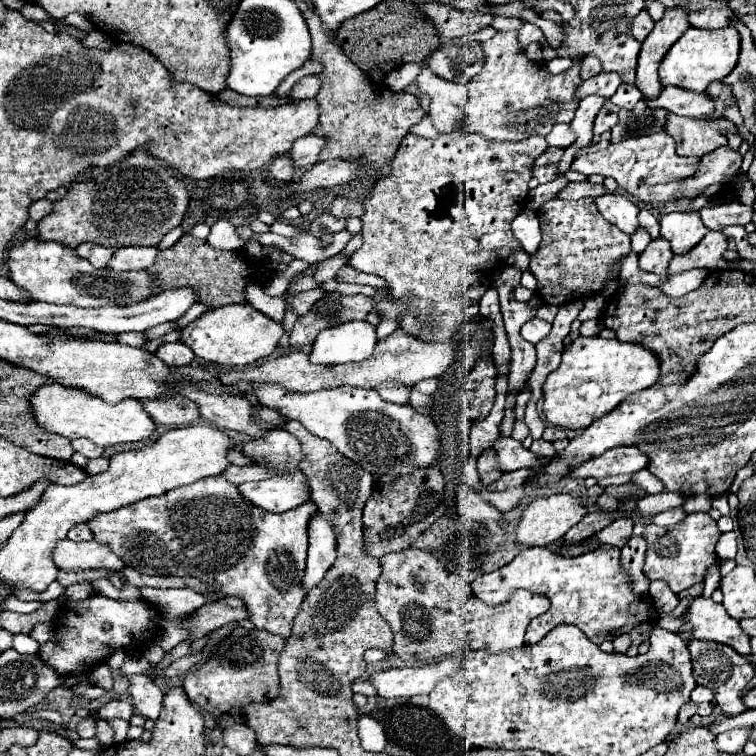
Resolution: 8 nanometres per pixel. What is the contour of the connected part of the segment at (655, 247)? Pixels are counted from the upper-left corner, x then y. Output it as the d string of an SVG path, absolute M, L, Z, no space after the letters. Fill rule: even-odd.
M659 237L651 241L645 253L639 257L639 269L655 273L655 275L667 275L671 259L673 259L673 253L669 249L669 243Z

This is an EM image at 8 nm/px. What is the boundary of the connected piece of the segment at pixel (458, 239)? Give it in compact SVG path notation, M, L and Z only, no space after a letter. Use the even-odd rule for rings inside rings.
M409 133L391 163L391 175L371 187L365 215L361 217L363 245L349 259L353 269L387 281L391 297L377 303L381 317L397 319L403 331L425 337L425 341L445 341L453 333L459 333L467 319L467 305L455 297L461 295L463 284L473 285L476 273L505 265L501 261L507 261L513 251L521 249L511 231L511 221L525 209L535 159L549 149L549 143L541 135L511 143L467 133L459 135L457 141L469 141L469 169L473 169L469 177L477 185L473 189L477 197L469 197L469 203L443 203L437 199L433 191L443 193L447 189L439 183L433 185L433 177L441 177L441 181L449 179L451 183L453 173L433 173L433 169L439 169L437 163L441 161L449 165L455 149L433 149L433 139Z

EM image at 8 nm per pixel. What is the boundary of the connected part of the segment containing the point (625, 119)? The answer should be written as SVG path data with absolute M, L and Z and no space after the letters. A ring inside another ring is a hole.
M639 101L633 109L619 111L619 123L611 129L611 143L623 141L625 137L623 127L627 129L627 135L641 137L641 135L663 131L665 121L667 121L665 109L651 109L647 107L645 101Z

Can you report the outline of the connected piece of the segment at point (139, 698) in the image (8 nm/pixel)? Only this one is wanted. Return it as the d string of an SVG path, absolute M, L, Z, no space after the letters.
M131 675L127 681L129 681L129 691L133 697L135 711L139 715L143 715L145 719L157 721L161 717L161 709L163 709L161 689L145 675Z

